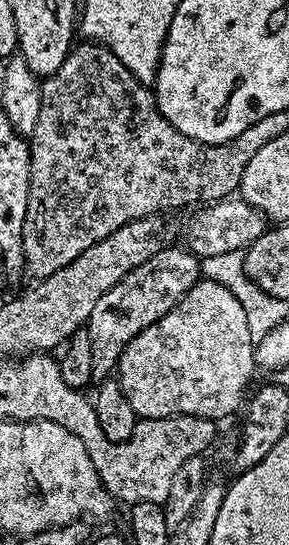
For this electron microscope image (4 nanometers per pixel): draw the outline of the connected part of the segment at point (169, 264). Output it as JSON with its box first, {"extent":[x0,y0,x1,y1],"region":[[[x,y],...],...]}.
{"extent":[86,246,201,382],"region":[[[170,246],[161,250],[159,253],[154,254],[153,258],[149,258],[147,262],[141,262],[136,269],[133,269],[131,273],[125,274],[123,278],[107,294],[103,294],[100,299],[97,301],[97,306],[94,307],[92,316],[88,318],[86,322],[87,333],[89,338],[93,342],[93,381],[102,382],[112,375],[116,371],[119,356],[125,350],[125,346],[129,342],[133,342],[133,338],[137,338],[137,334],[141,334],[141,330],[145,330],[149,326],[153,326],[162,316],[169,314],[169,310],[173,310],[173,306],[177,306],[177,302],[181,302],[181,298],[184,294],[188,292],[192,286],[201,279],[201,260],[200,257],[193,255],[191,252],[188,252],[186,247],[179,246]]]}

